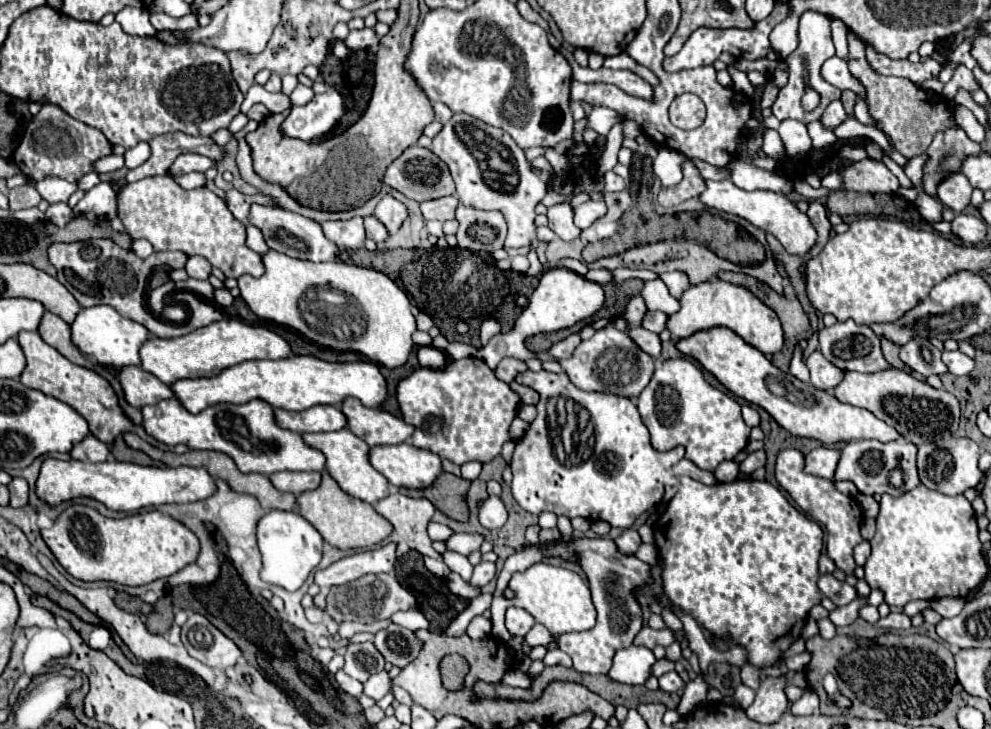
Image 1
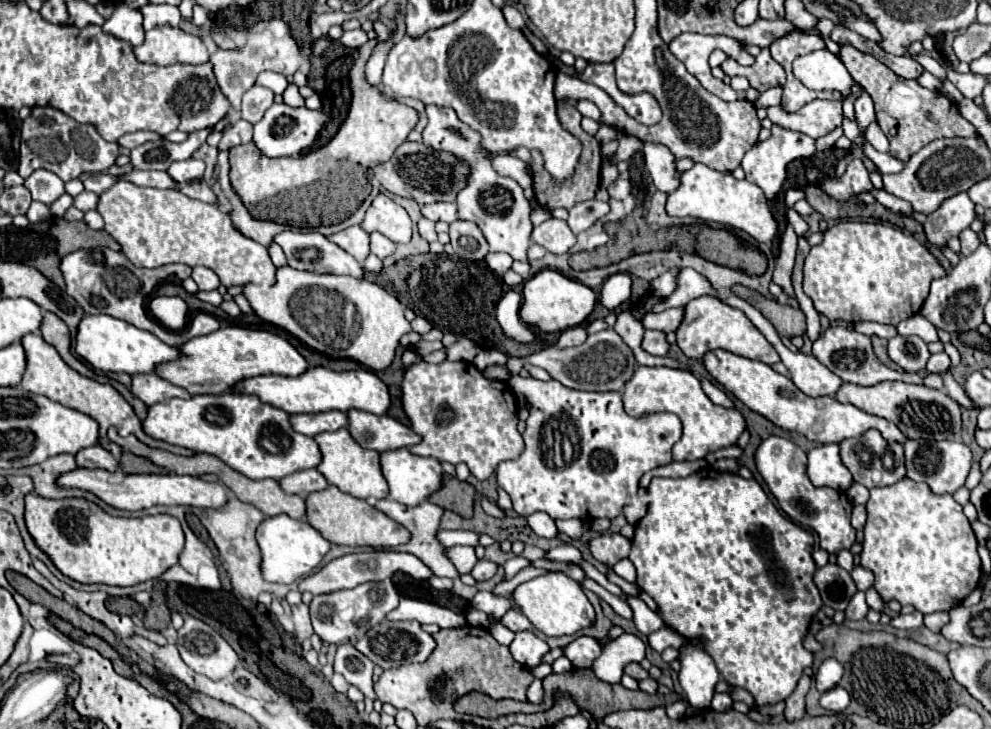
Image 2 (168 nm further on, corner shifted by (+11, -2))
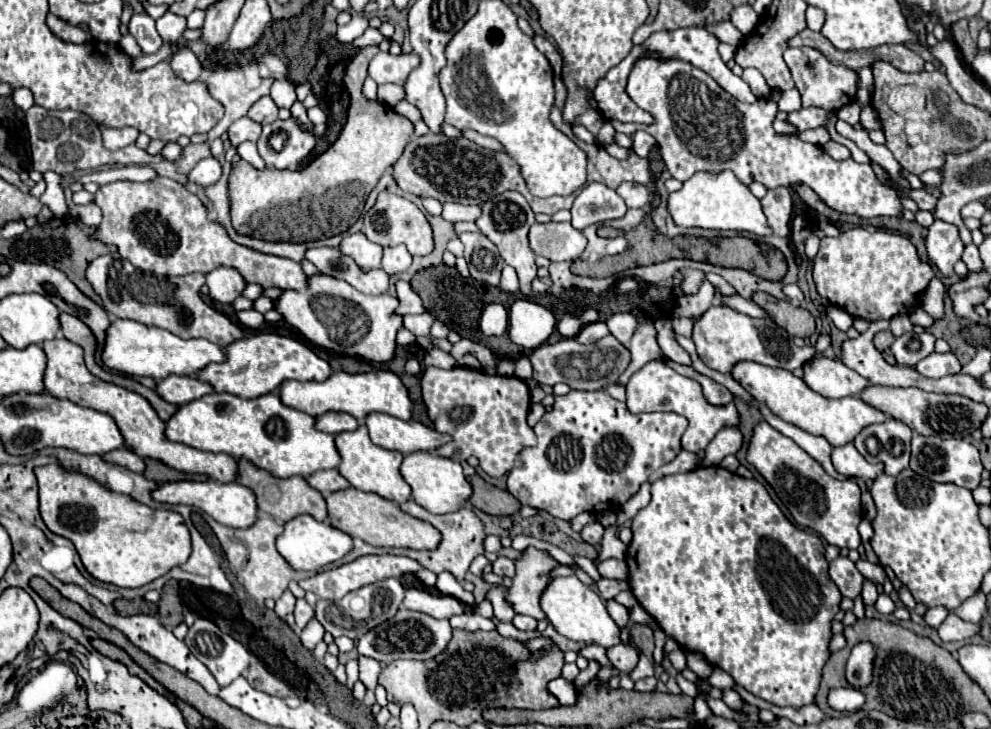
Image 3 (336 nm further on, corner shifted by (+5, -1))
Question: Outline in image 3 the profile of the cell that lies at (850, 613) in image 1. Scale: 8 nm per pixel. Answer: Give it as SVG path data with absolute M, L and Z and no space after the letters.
M864 581L864 589L862 589L862 599L866 605L874 605L876 603L876 597L878 597L878 589L872 581Z

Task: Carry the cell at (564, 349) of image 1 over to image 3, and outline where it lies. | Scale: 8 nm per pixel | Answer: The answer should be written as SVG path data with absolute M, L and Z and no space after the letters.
M590 323L590 325L586 325L578 335L576 335L576 341L580 341L580 343L584 343L584 345L590 345L590 343L596 343L596 341L600 341L602 337L606 337L610 331L608 331L608 327L606 327L606 323Z

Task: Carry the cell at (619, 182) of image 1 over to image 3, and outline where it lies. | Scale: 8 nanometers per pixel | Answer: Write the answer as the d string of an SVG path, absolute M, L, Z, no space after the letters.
M622 183L616 191L626 201L626 205L630 209L642 209L650 201L648 189L644 185L638 185L638 183Z

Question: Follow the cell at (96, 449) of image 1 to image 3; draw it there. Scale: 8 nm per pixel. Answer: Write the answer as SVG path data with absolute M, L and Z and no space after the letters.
M116 449L116 451L110 451L110 453L106 453L104 455L104 459L106 461L110 461L110 463L116 463L116 465L122 465L122 467L126 467L126 469L130 469L130 471L134 471L134 473L144 473L144 469L146 469L146 463L144 463L144 459L142 457L138 457L136 453L132 453L130 449Z

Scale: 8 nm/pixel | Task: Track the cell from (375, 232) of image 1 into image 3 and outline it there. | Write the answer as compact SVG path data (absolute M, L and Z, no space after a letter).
M386 247L384 249L384 257L382 257L382 269L388 275L400 275L404 273L412 263L412 255L408 255L406 247Z

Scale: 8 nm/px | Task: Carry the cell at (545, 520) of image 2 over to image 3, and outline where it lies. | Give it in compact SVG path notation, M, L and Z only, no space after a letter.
M594 521L594 523L588 525L588 527L584 527L584 531L582 531L584 541L586 541L586 543L592 543L592 545L596 545L598 541L602 541L602 535L604 535L604 527L602 527L598 521Z

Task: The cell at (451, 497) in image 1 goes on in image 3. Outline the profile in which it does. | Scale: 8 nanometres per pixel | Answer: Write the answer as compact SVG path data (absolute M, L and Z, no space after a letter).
M480 475L470 477L470 483L474 487L470 503L476 509L482 509L488 515L514 515L520 511L520 501L516 497L512 497L508 491L486 483Z

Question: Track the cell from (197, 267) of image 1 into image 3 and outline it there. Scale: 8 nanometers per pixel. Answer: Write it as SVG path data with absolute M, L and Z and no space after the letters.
M218 267L206 275L206 285L210 289L210 297L218 303L232 305L234 299L242 297L242 291L246 289L244 277L230 267Z

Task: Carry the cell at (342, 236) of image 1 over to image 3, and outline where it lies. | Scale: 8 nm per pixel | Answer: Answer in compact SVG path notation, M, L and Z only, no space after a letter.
M354 233L354 235L346 235L340 251L348 257L352 257L356 261L356 265L362 271L372 271L380 267L380 259L382 259L382 247L368 241L364 233Z

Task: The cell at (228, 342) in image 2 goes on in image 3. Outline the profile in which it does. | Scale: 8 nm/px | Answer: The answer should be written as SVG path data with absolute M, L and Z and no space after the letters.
M258 333L244 337L228 345L224 351L226 351L226 361L208 365L204 371L198 373L198 379L210 383L216 393L228 391L232 395L240 395L242 399L256 399L256 395L274 393L288 379L324 381L332 373L330 363L320 359L310 347L306 347L296 339L282 337L276 333Z

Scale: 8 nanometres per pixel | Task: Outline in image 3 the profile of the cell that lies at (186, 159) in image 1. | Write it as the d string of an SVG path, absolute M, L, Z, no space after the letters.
M208 157L208 159L202 159L188 175L188 179L192 183L196 183L198 187L210 187L214 185L218 179L222 177L222 165L218 159L214 157Z

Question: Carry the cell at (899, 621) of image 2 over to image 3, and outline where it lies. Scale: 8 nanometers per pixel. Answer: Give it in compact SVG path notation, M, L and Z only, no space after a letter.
M932 607L928 609L928 613L924 615L924 621L930 625L930 627L940 627L940 623L948 617L948 609L946 607Z

